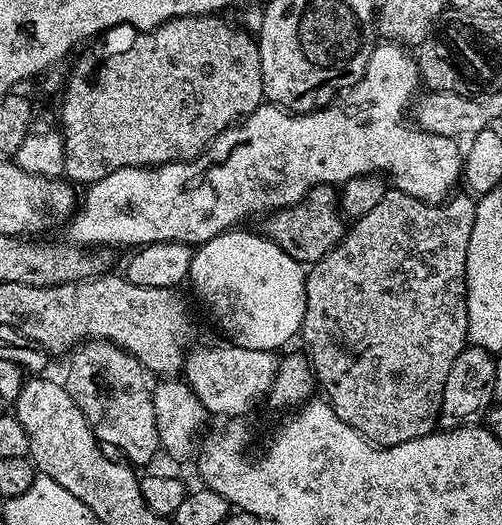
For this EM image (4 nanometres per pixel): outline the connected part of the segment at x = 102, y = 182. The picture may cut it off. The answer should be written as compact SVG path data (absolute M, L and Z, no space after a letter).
M392 43L374 44L363 79L348 94L346 105L334 103L313 113L289 113L277 105L262 103L236 125L224 129L195 159L111 171L111 175L94 181L84 190L85 197L83 193L79 208L67 222L68 240L82 247L140 247L156 241L178 241L200 247L220 233L240 226L237 224L248 217L260 218L299 203L316 185L340 187L356 177L385 173L389 173L388 180L394 189L420 201L444 202L456 190L453 188L457 181L459 185L462 180L463 149L454 138L428 133L407 120L417 85L417 63L408 48Z

